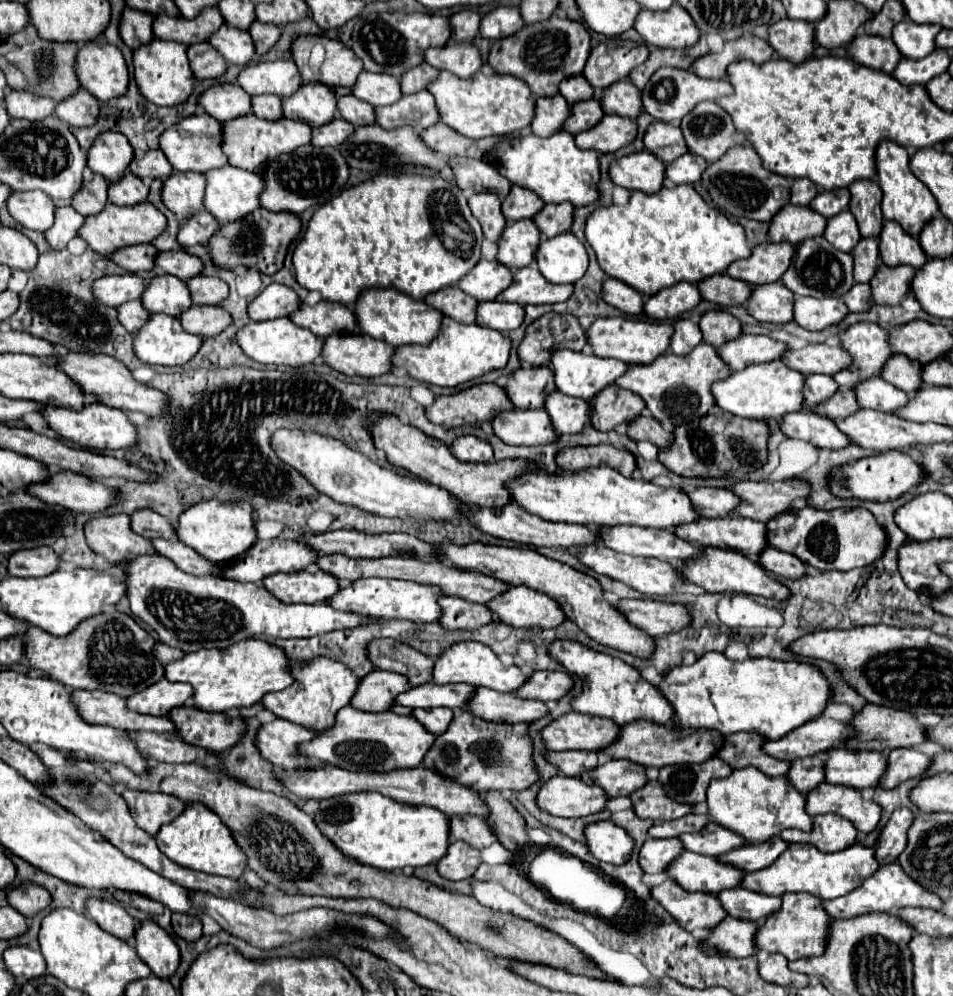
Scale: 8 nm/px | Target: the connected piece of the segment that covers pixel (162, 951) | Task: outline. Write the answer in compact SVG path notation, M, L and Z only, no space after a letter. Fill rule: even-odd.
M144 920L134 934L138 956L158 978L170 978L180 966L180 950L156 922Z

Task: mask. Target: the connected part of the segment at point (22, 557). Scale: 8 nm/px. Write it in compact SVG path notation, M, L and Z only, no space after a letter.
M32 548L26 552L14 552L14 556L8 558L8 574L10 576L46 576L56 570L58 556L52 548Z

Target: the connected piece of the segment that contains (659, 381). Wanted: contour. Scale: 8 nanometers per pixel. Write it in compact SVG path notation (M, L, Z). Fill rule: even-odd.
M702 342L686 356L676 356L672 352L666 352L650 366L630 364L626 374L616 382L616 386L628 388L638 396L642 396L648 412L656 420L660 420L660 424L666 430L674 430L678 424L706 416L706 412L714 406L710 384L714 384L714 380L726 380L730 372L732 372L730 366L722 362L722 358L718 356L718 350Z

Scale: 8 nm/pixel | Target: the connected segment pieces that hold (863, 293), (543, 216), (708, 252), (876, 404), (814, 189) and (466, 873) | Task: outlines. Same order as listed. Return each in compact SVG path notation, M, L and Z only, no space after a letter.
M854 284L854 288L850 292L846 292L842 296L842 300L850 312L868 312L872 308L870 284Z
M546 204L538 216L534 216L534 222L538 230L548 238L570 232L574 222L574 204Z
M688 184L662 188L658 194L650 196L632 192L626 206L612 204L608 208L596 208L586 220L586 240L594 248L598 264L606 272L606 276L636 288L646 298L684 280L698 284L700 280L714 274L724 274L734 260L746 260L752 252L742 224L730 222L720 210L708 206L702 196Z
M866 380L854 388L858 404L862 408L880 410L886 414L894 414L898 408L904 408L908 404L906 392L894 388L892 384L886 384L886 380Z
M806 178L794 180L790 202L796 204L796 206L808 206L810 200L814 200L816 194L818 194L818 186L814 186L810 180L806 180Z
M456 840L450 844L450 852L446 852L442 860L438 860L438 874L446 880L466 880L474 876L480 864L480 852Z

